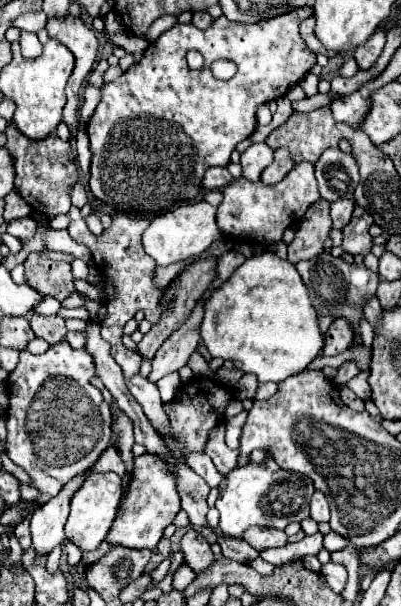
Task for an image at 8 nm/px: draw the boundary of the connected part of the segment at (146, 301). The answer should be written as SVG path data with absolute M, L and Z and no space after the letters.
M72 206L68 212L70 224L68 231L70 236L77 242L86 245L92 253L92 259L98 267L100 273L104 273L104 277L112 283L114 287L114 295L110 299L106 299L106 317L102 321L102 337L110 343L112 347L112 357L114 361L122 367L124 377L132 379L134 375L140 373L140 355L126 349L122 345L122 327L126 321L130 321L134 317L136 311L144 311L148 315L148 321L158 321L160 319L160 307L158 301L162 297L160 289L152 287L152 273L154 273L154 259L142 249L142 229L140 227L148 227L150 221L145 217L130 217L125 213L117 213L114 215L114 223L110 229L104 229L102 235L92 235L84 217L80 213L78 207Z

